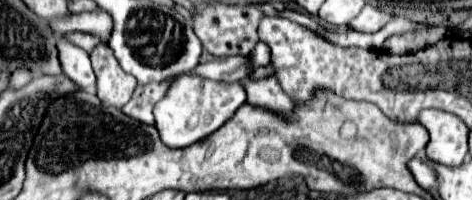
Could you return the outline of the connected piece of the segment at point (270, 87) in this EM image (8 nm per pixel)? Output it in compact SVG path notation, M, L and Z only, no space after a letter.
M273 77L259 79L259 81L247 81L245 91L247 91L249 105L277 113L283 119L293 117L293 101L289 101L289 95L281 91L279 83Z

